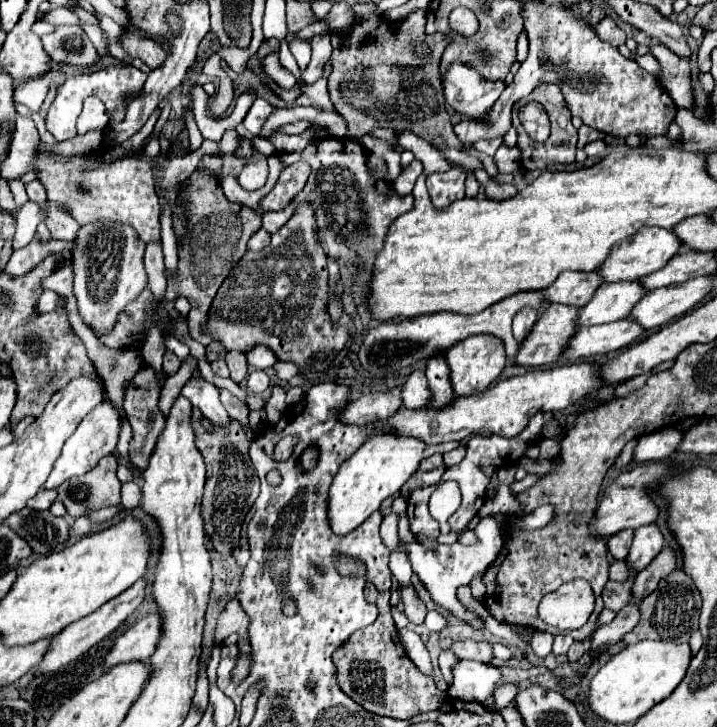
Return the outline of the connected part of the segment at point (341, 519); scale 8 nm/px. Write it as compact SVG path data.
M374 433L368 441L338 469L328 497L328 517L334 533L344 535L356 529L380 503L398 493L400 487L418 471L420 461L435 453L444 455L457 448L459 441L450 441L438 445L426 445L414 437L398 437L398 433Z

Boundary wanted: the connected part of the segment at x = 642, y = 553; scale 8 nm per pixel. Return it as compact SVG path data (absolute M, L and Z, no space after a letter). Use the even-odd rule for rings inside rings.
M656 523L644 525L642 529L634 531L634 541L628 553L628 563L636 569L642 571L664 547L664 535Z

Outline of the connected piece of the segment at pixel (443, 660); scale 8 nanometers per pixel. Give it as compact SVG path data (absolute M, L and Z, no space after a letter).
M442 651L440 653L440 657L438 657L438 663L440 663L440 671L442 671L442 677L444 677L444 681L448 683L448 685L452 685L452 669L454 669L454 665L458 663L458 657L454 655L454 653L450 653L450 651Z

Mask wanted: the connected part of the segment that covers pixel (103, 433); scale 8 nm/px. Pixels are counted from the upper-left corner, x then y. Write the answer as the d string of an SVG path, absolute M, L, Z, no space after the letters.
M104 399L100 405L96 405L92 409L92 413L88 417L82 419L82 423L78 425L78 429L74 431L74 435L70 439L66 439L64 447L62 447L62 453L60 457L56 459L54 463L54 469L50 473L50 477L46 479L44 483L44 489L52 489L52 487L58 487L60 483L68 481L70 477L76 477L76 475L84 475L86 471L94 469L94 465L98 465L98 461L106 455L112 455L116 451L116 445L118 445L118 435L120 435L120 429L122 429L122 413L120 409L112 403L112 399Z

